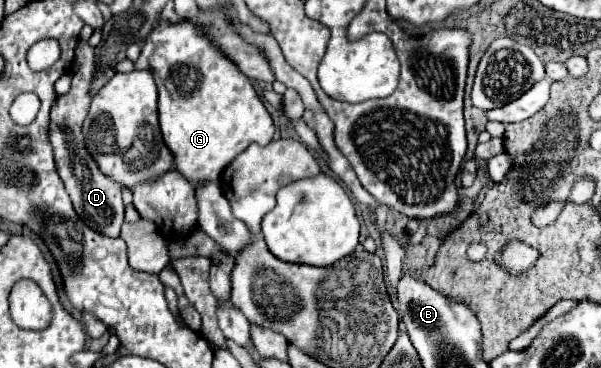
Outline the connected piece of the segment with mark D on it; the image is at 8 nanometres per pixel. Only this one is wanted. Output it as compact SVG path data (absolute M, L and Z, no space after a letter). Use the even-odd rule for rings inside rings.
M79 40L77 48L75 48L75 60L79 62L79 70L73 74L73 81L67 94L57 96L55 104L51 106L51 122L49 122L49 140L53 144L53 154L55 154L55 166L57 166L57 174L61 176L65 190L73 202L73 208L77 212L77 216L95 232L109 236L109 238L117 238L119 230L121 230L121 222L123 222L123 200L121 200L121 188L119 184L109 178L107 174L103 174L97 166L97 162L93 160L93 156L89 154L87 146L85 146L85 138L81 132L83 120L89 112L89 80L93 78L95 72L95 52L93 48L85 42Z

